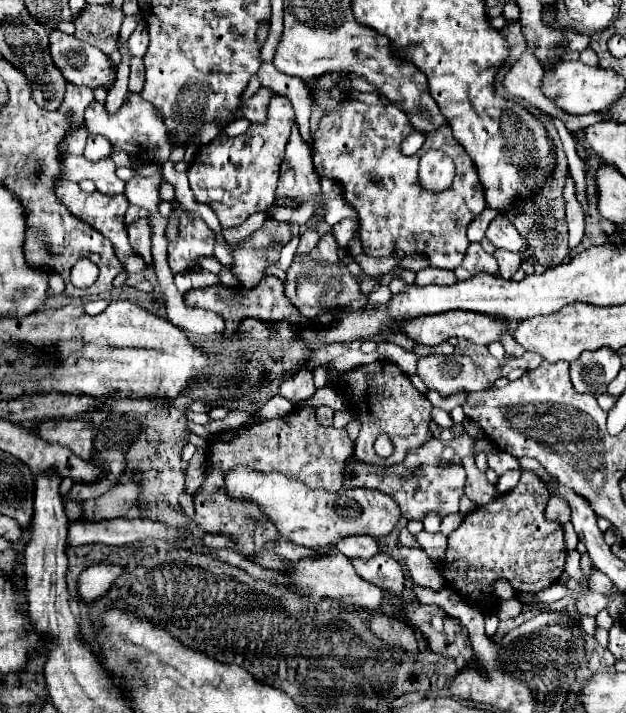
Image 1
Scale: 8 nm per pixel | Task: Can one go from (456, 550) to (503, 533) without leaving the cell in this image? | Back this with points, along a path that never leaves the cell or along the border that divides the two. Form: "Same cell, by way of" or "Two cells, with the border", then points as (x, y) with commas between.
Same cell, by way of (501, 538)

